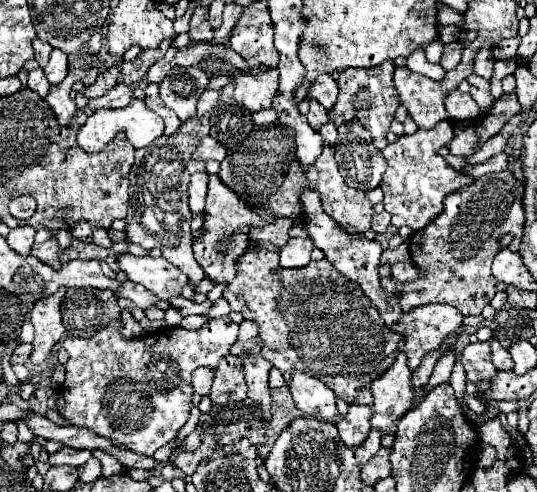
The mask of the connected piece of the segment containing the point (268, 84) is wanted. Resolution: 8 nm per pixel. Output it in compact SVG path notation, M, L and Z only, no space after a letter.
M277 69L261 73L259 77L247 77L247 75L235 77L235 99L243 103L249 111L269 109L277 91L279 91Z

